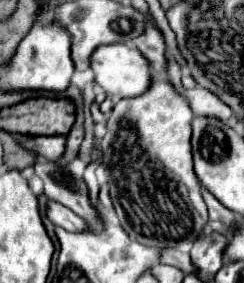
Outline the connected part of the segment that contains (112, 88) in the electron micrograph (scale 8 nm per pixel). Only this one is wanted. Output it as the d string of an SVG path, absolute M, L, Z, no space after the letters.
M128 44L100 46L92 54L90 68L96 82L114 98L134 98L152 84L150 62L138 48Z

